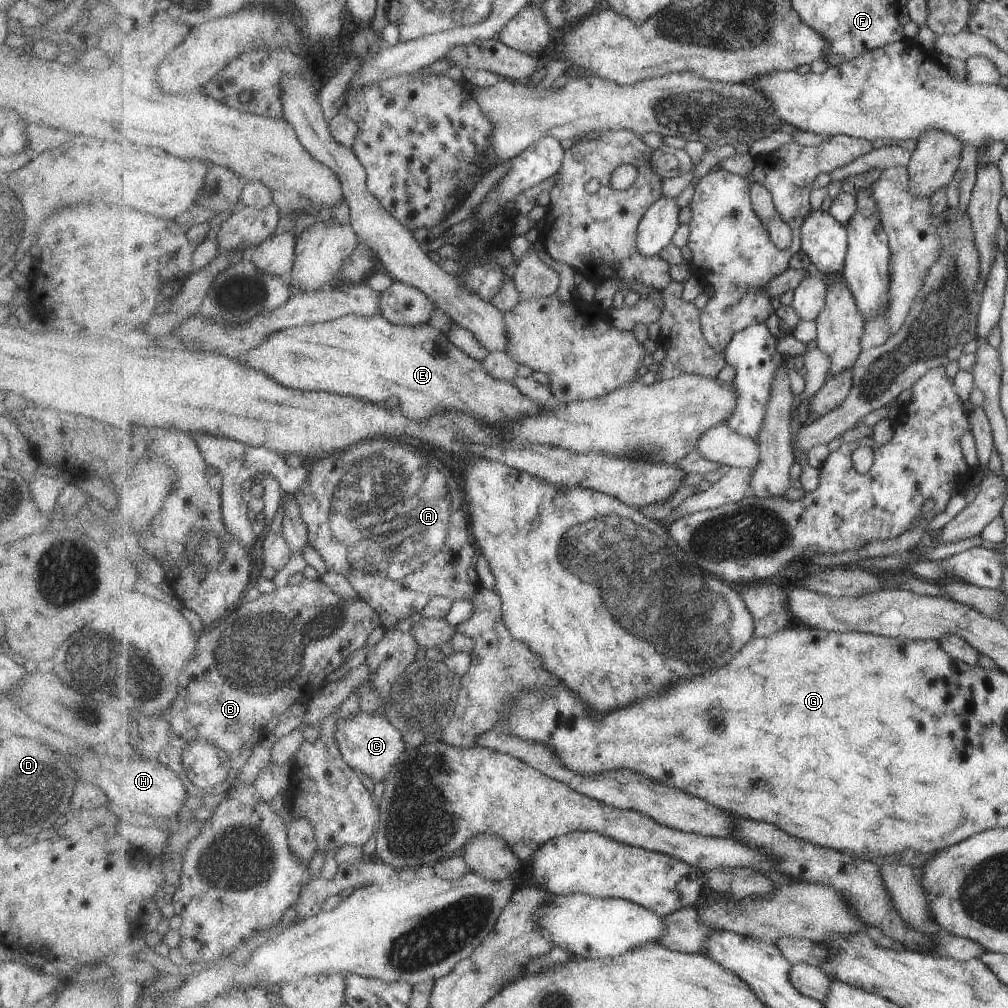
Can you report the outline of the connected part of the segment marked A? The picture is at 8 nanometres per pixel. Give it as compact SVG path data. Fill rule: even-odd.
M387 437L367 439L348 449L341 449L333 454L320 456L311 467L310 474L311 477L308 478L308 481L305 481L304 485L295 492L296 498L300 502L303 520L308 526L308 542L323 555L329 570L344 574L352 582L359 596L374 607L380 614L385 630L394 629L397 626L397 622L413 616L415 612L421 612L423 606L427 606L429 600L433 600L435 596L445 596L452 601L474 600L476 594L482 588L479 574L477 574L477 558L479 558L481 550L479 550L476 542L473 542L473 538L471 538L471 534L467 530L470 517L469 512L465 512L467 502L464 490L461 490L461 484L457 482L457 478L453 474L451 474L451 488L449 488L445 472L441 472L437 466L433 466L429 456L425 456L415 446L393 442L393 438L387 440Z

